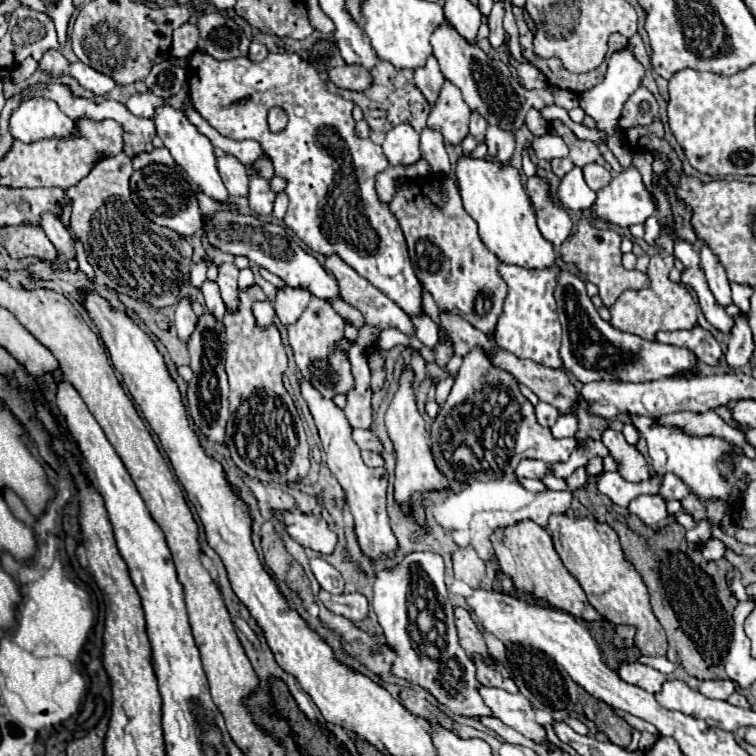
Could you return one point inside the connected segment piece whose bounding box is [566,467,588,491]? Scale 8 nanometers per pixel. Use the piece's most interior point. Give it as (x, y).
(578, 479)

